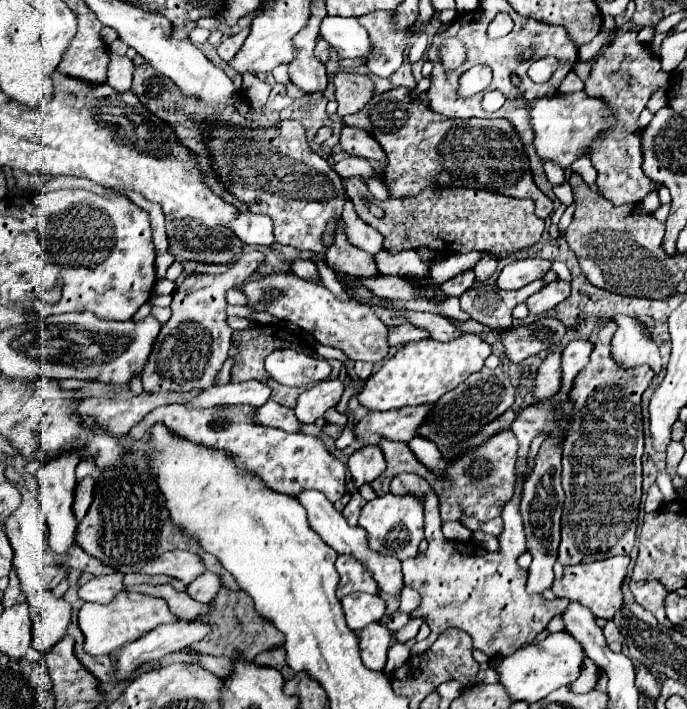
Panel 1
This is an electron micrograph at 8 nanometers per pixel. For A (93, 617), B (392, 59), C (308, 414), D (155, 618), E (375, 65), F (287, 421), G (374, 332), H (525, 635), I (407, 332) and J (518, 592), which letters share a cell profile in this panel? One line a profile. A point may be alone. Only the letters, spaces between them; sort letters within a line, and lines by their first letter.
A D
B E
C
F
G
H J
I

